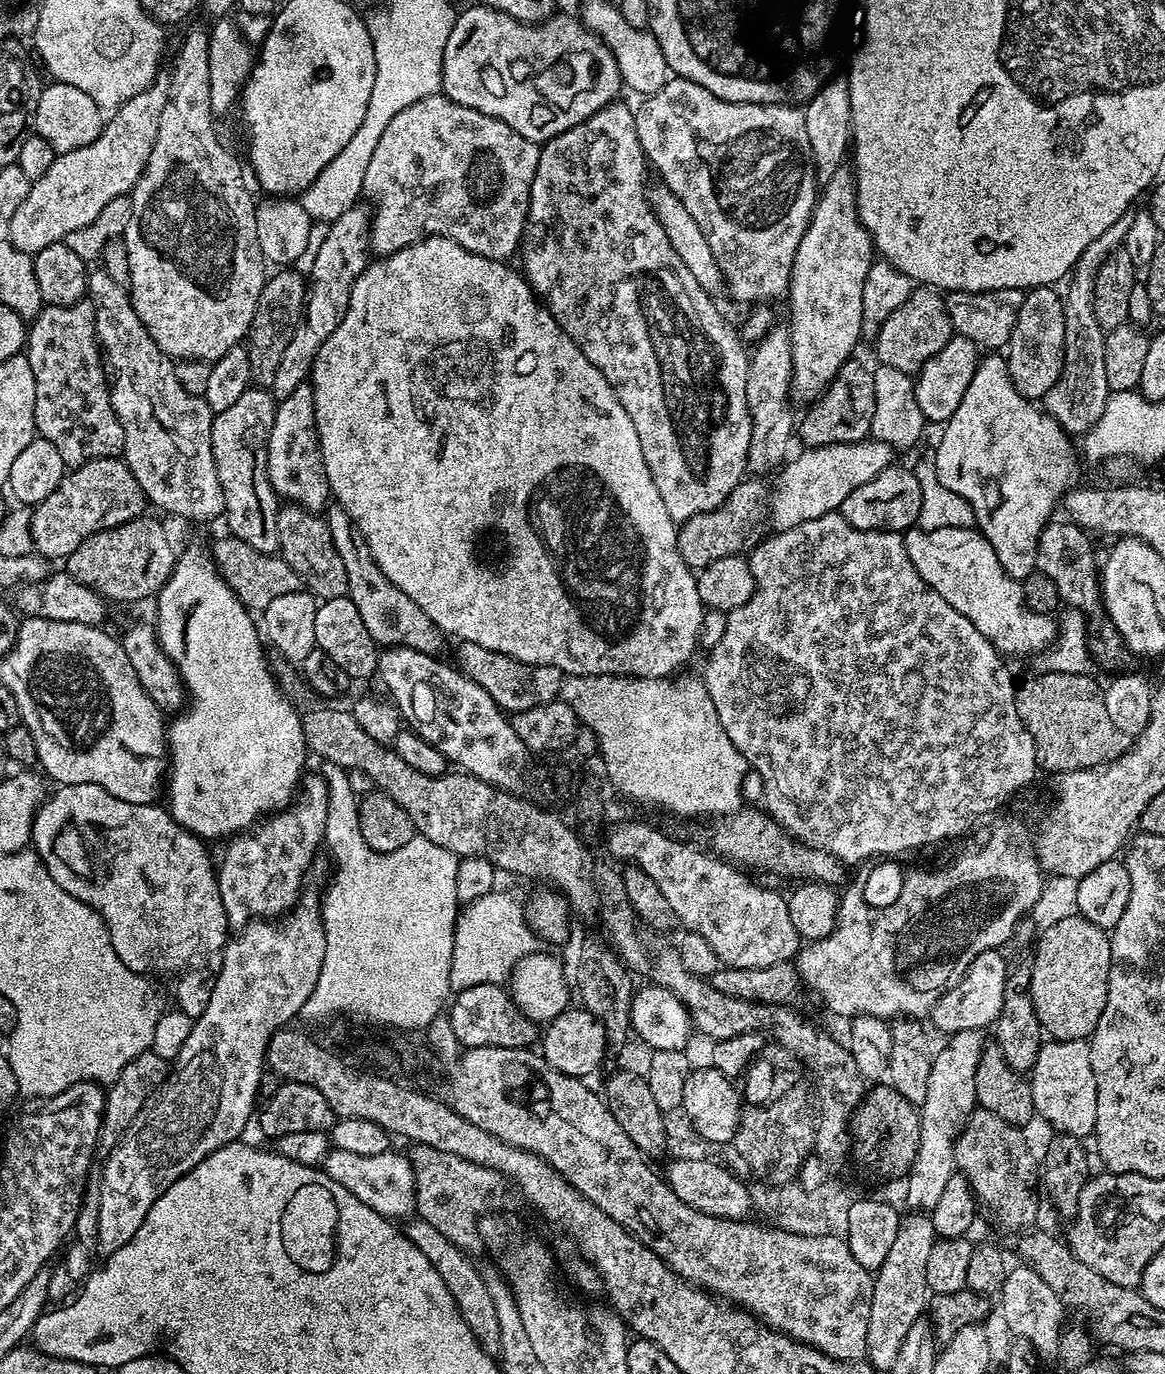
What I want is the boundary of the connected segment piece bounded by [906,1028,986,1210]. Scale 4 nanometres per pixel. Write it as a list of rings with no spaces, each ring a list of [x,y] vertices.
[[[981,1029],[962,1030],[953,1032],[947,1037],[948,1045],[932,1058],[932,1069],[930,1070],[929,1085],[926,1086],[926,1098],[924,1103],[919,1105],[920,1114],[920,1141],[918,1142],[918,1154],[912,1163],[912,1170],[906,1177],[908,1183],[908,1204],[912,1210],[931,1210],[938,1205],[938,1198],[950,1181],[956,1168],[956,1137],[969,1116],[976,1111],[976,1086],[974,1078],[978,1074],[978,1062],[982,1058],[986,1041],[985,1033]]]

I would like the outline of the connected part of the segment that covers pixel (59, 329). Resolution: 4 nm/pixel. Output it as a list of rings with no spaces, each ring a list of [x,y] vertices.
[[[85,298],[70,306],[50,304],[42,307],[27,329],[26,355],[30,370],[34,370],[34,422],[39,439],[54,442],[58,454],[62,454],[62,462],[69,469],[107,456],[119,457],[124,450],[124,431],[114,414],[108,393],[110,381],[106,375],[100,345],[96,343],[96,319],[92,301]]]

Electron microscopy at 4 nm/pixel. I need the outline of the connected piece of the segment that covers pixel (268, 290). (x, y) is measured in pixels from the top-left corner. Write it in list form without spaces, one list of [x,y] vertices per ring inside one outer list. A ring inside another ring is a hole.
[[[276,270],[269,275],[262,286],[262,294],[258,294],[258,302],[254,306],[252,325],[248,327],[246,347],[250,358],[250,374],[252,384],[271,389],[274,374],[278,374],[278,365],[282,362],[282,353],[290,346],[290,338],[294,334],[301,316],[304,315],[304,294],[306,276],[295,270]]]

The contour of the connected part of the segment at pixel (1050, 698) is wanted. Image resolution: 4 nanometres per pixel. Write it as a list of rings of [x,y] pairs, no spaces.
[[[1040,672],[1016,689],[1018,714],[1034,739],[1035,762],[1050,774],[1103,766],[1129,751],[1132,738],[1110,722],[1102,684],[1091,675]]]

